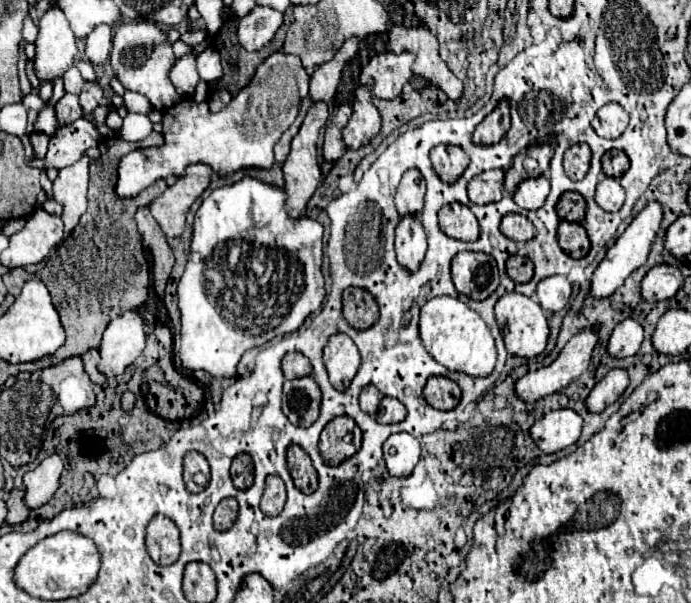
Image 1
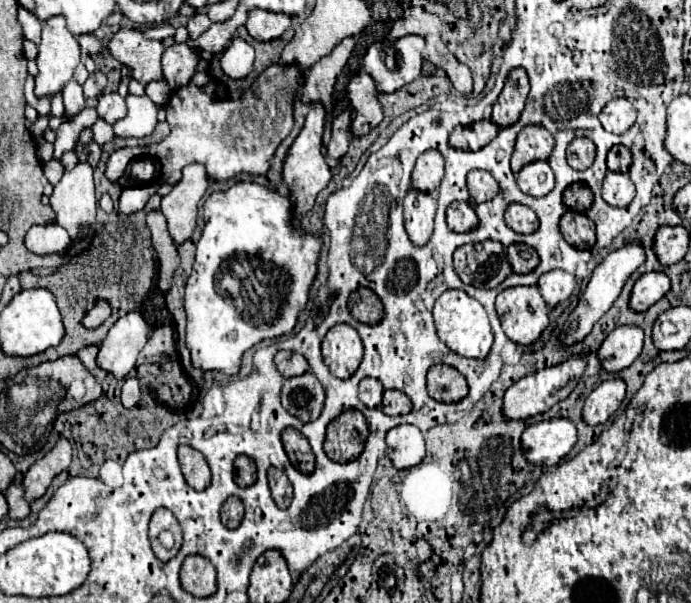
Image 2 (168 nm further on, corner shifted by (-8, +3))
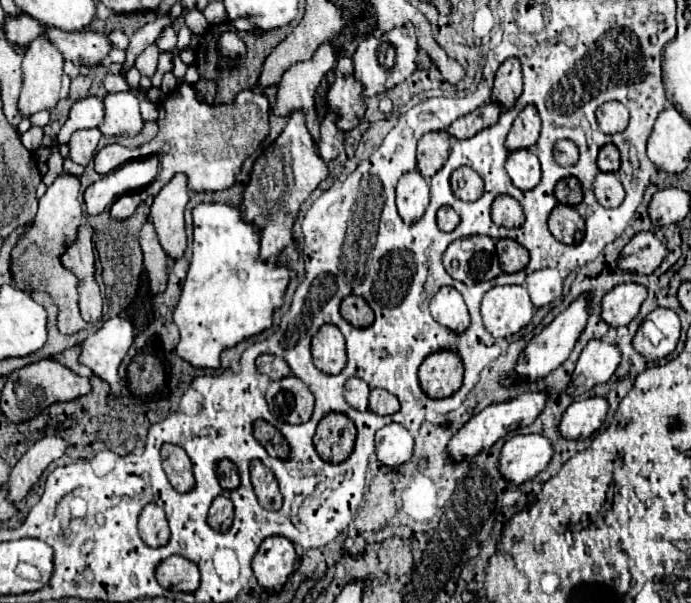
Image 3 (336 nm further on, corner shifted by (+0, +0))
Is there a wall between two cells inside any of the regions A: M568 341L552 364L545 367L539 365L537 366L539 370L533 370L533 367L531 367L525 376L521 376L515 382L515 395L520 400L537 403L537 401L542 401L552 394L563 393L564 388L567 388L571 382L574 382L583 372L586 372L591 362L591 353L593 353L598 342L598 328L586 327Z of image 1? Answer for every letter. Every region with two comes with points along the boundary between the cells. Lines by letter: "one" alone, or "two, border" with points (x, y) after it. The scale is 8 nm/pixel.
A: one

